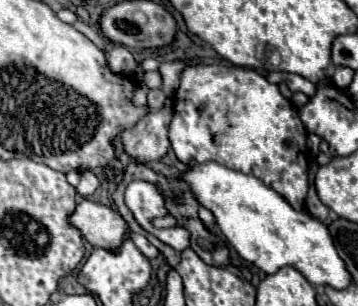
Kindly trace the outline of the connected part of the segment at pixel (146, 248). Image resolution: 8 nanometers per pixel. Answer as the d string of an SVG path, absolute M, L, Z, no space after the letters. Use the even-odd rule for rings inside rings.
M130 234L130 238L132 238L132 242L136 244L136 248L138 248L146 258L156 258L156 256L158 256L158 250L156 250L144 236L140 236L140 234Z

